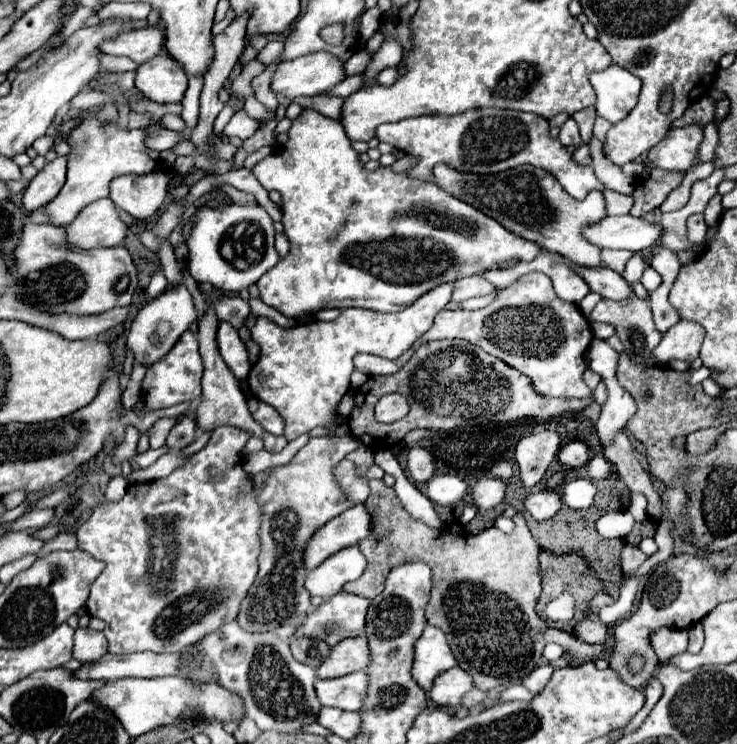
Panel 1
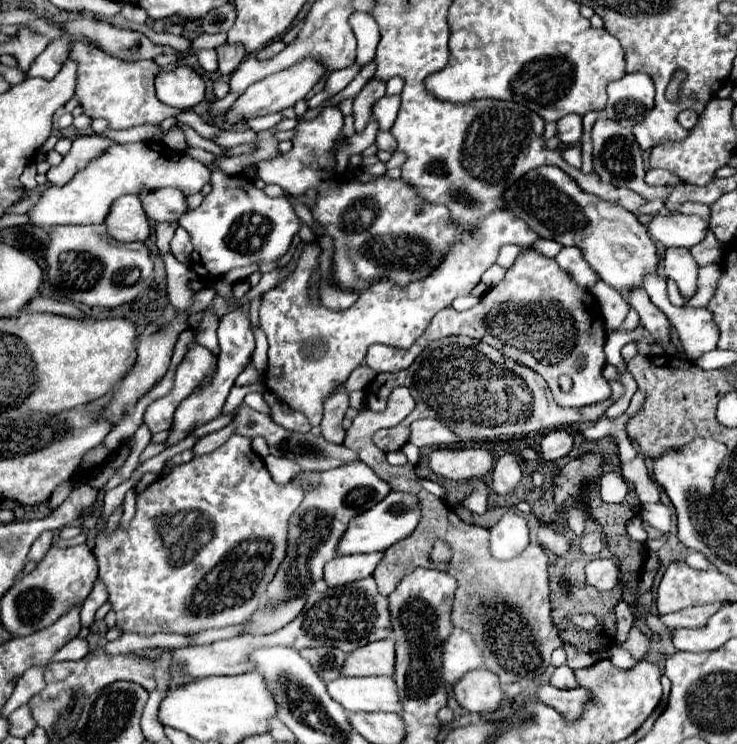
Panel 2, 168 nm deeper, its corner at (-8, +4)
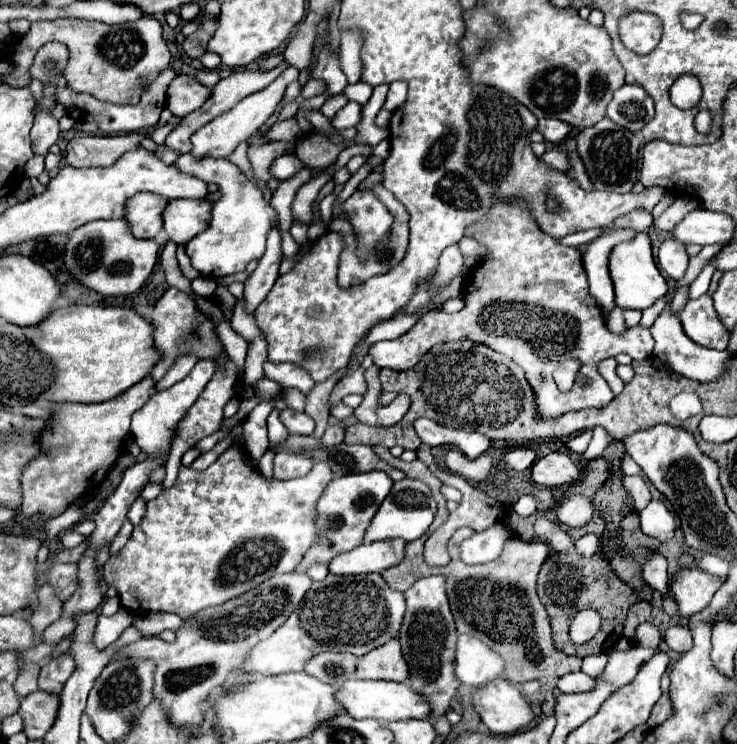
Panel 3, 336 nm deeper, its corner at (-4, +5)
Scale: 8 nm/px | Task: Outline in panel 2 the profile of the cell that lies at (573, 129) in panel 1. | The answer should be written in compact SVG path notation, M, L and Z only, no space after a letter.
M568 114L558 120L558 138L564 144L578 144L582 138L582 116Z

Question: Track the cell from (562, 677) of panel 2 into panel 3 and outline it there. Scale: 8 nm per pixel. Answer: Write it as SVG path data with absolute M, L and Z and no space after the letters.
M578 671L578 673L568 673L564 677L558 679L558 689L562 693L584 693L594 689L596 681L592 677L586 677L586 673Z

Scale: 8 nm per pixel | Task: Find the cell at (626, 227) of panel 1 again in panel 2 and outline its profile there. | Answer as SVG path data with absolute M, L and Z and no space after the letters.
M656 214L646 224L646 228L654 242L662 242L664 246L692 248L704 238L708 222L698 216L686 214Z

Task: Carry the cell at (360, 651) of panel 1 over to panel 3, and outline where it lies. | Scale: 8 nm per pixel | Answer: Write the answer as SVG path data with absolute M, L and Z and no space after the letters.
M388 641L386 645L370 651L358 659L356 677L358 679L384 679L384 681L406 681L410 669L402 657L400 641Z

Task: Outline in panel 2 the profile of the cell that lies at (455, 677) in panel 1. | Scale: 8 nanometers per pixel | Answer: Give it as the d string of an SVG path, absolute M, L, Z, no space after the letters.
M484 668L470 670L470 674L464 674L464 678L454 684L454 698L464 710L486 714L500 706L504 694L498 676Z

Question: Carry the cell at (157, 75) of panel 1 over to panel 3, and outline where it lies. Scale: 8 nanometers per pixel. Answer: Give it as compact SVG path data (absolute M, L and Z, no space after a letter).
M178 75L168 87L166 107L182 119L194 109L200 109L206 103L206 97L210 97L210 93L212 91L198 83L192 75Z

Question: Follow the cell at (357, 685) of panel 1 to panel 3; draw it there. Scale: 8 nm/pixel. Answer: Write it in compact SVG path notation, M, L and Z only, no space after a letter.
M350 677L340 691L336 693L338 701L346 707L346 711L354 719L378 719L384 723L400 721L400 719L430 719L430 705L426 697L418 695L406 683L392 683L392 681L360 681Z

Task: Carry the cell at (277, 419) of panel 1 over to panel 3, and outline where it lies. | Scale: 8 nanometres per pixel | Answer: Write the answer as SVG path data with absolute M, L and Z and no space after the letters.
M284 409L280 419L284 421L284 425L288 427L290 433L298 433L298 435L312 435L314 433L314 419L306 413L298 413L294 409Z

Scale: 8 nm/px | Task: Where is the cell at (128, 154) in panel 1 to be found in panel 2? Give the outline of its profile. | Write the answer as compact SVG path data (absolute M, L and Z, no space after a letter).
M134 142L134 144L114 144L106 154L100 154L80 170L66 186L56 188L50 186L40 196L38 204L28 212L30 222L36 226L60 226L60 224L100 224L110 204L124 194L138 194L142 188L156 190L156 188L178 188L184 196L196 194L202 190L204 184L210 182L210 170L176 150L166 150L166 144L160 142Z

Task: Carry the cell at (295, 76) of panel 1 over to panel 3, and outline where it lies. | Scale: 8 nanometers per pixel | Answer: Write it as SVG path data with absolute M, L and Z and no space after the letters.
M296 67L284 69L266 89L262 89L262 91L258 91L254 95L244 97L236 107L232 107L230 111L222 113L220 117L216 117L214 121L210 121L208 125L204 125L202 129L198 129L192 135L192 139L190 139L192 141L190 153L194 157L214 157L214 159L218 159L218 157L230 157L240 143L248 141L252 135L258 133L258 129L266 123L266 119L276 111L276 107L282 101L282 95L284 95L288 83L292 83L296 79L298 79L298 69Z

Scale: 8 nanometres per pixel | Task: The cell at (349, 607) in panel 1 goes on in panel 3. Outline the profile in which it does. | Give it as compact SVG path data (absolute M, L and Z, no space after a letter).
M328 573L324 581L312 583L304 601L300 601L290 619L250 651L240 671L266 675L304 671L306 661L324 651L346 651L362 657L398 635L404 613L404 593L390 589L380 573L350 577Z

